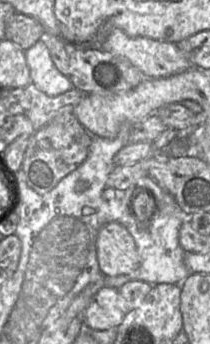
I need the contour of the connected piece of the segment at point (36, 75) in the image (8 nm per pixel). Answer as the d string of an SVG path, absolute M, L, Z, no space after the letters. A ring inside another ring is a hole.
M43 40L25 50L31 83L49 96L57 96L73 88L69 76L62 74L52 61Z

